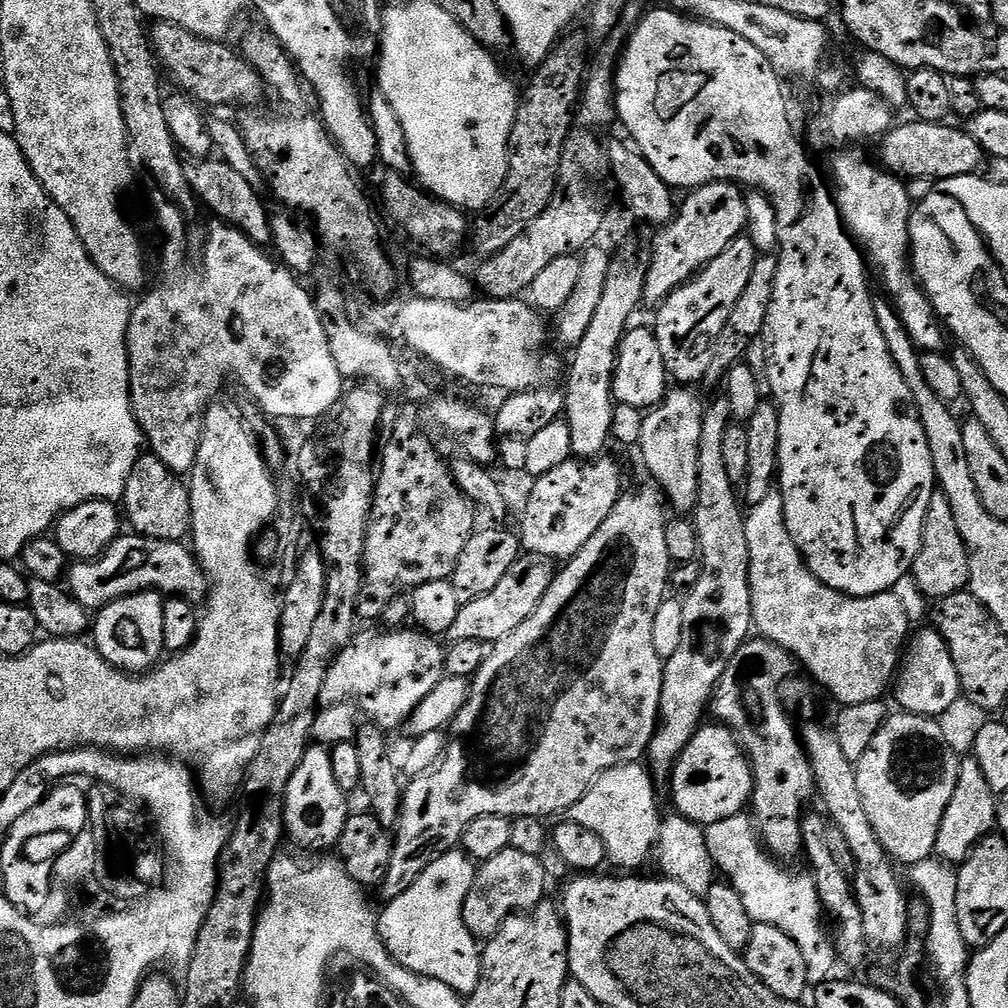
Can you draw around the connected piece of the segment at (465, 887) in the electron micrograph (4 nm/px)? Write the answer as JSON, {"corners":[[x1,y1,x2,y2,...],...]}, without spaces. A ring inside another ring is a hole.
{"corners":[[463,851,443,852,438,858,434,858,434,862,430,862,430,866,426,866,426,870,422,870,422,874,416,876,410,890,387,901,383,905,384,913,381,911,378,916,380,941,399,964,428,980,446,982,446,986,450,986,450,990,454,990,462,998,471,996,480,981,482,948,476,937,470,934,470,930,466,930,466,922,462,918,462,906,466,902,466,894,470,894,470,886,474,886,476,869,477,865]]}

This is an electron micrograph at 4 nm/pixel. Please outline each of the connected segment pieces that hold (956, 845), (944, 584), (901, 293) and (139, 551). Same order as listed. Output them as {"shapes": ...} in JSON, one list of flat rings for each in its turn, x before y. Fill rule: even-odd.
{"shapes":[[[968,754,961,759,958,770,958,782,954,786,954,798,950,798,950,806,946,806,946,814,942,814,942,822,938,826,935,859,943,860,953,866,959,866,967,860,977,844,989,835,998,824,998,796,990,790,990,782,982,775,976,757]],[[937,490,932,493,930,506,926,510,926,522,922,526,922,546,918,550,916,560,912,563,911,579,916,579,916,588,931,602,938,602,955,592,963,592,968,588,970,578,970,562,966,542,962,542,962,534,958,534,958,524,954,522,953,511,948,499]],[[844,146,832,156,831,183,834,185,836,209,840,211,848,235,856,241,867,263,880,271,880,280,888,291,887,299,899,314,913,344,921,353,939,352,945,347,945,329,910,267,910,218,914,200,908,197,909,185,879,163,871,164,860,148]],[[121,534,101,556,73,563,66,573,67,594,87,610,99,610,123,596,153,590,169,597,183,596,193,602,207,601,210,581,187,543]]]}

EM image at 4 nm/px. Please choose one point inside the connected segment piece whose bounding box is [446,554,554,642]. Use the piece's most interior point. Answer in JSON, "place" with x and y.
{"place":[491,616]}

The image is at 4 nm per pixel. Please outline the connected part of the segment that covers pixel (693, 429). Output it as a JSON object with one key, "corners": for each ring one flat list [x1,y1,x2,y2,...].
{"corners":[[676,386,664,393,663,400,645,415,642,422,638,451,644,459,644,468,657,480,659,491,666,497,667,503,677,508,677,513,688,514,695,509,698,498,698,446,704,421,705,407,688,386]]}

